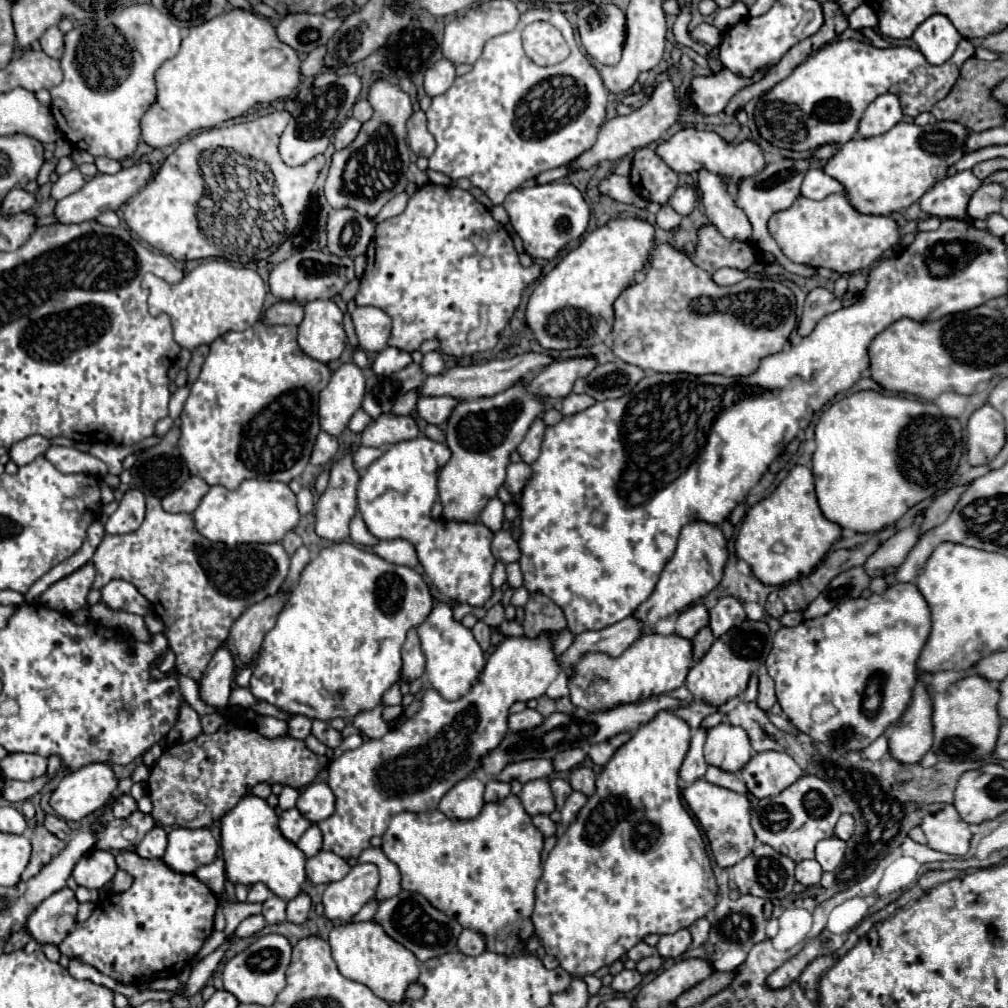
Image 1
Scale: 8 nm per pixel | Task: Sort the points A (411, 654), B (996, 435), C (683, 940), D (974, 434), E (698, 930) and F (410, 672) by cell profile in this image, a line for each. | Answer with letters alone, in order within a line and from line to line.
A F
B D
C
E

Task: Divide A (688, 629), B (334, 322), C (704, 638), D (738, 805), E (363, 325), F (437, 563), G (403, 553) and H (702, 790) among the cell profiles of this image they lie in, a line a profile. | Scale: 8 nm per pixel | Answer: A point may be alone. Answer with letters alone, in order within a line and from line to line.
A
B
C
D H
E
F
G

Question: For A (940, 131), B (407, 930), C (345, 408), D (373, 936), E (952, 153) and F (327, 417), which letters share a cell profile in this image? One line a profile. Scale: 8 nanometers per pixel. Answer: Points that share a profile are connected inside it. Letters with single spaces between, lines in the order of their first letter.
A E
B
C F
D

